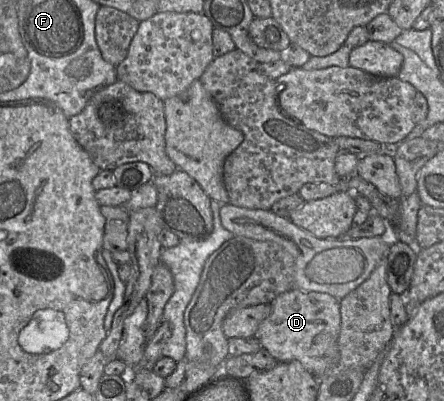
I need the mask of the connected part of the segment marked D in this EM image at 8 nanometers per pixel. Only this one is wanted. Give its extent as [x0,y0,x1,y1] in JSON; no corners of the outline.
[254,288,342,377]

